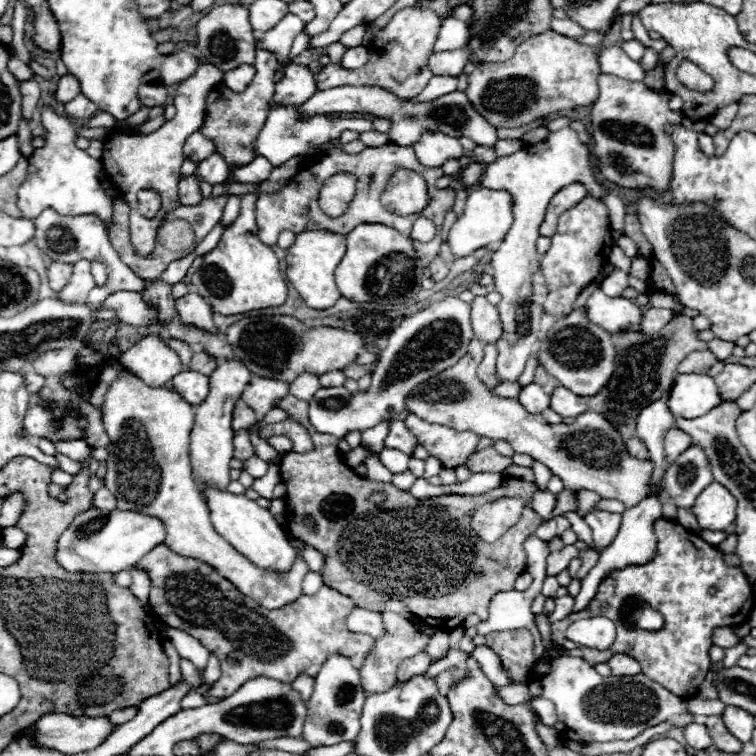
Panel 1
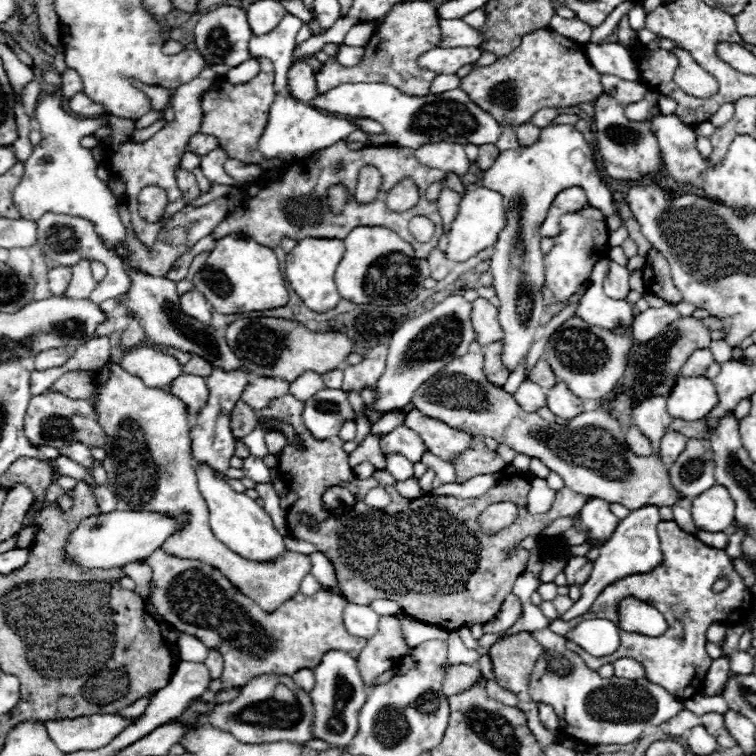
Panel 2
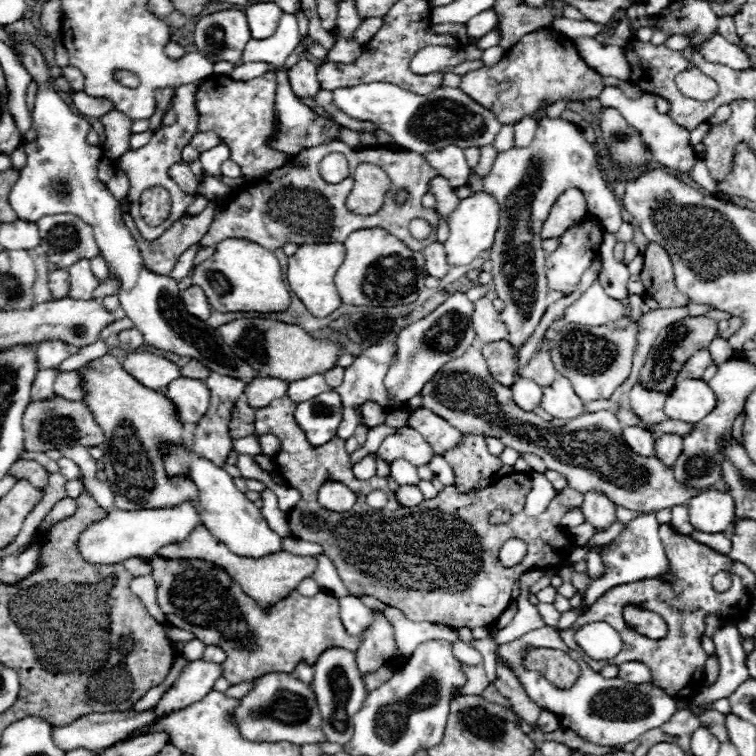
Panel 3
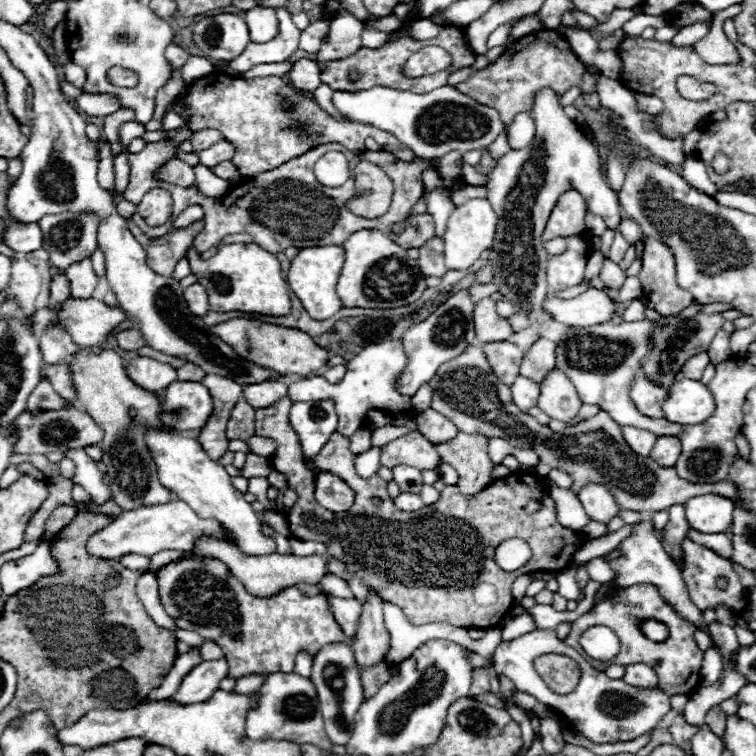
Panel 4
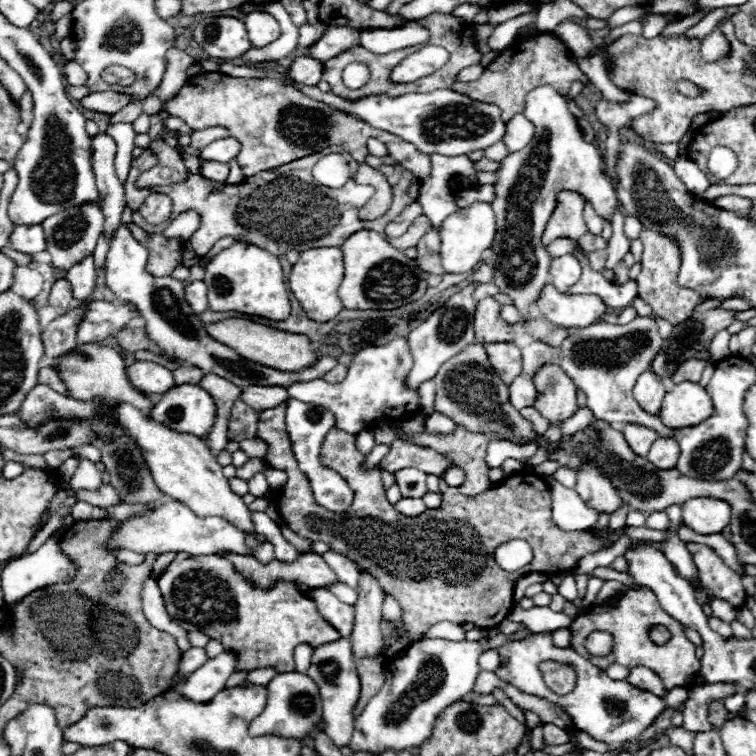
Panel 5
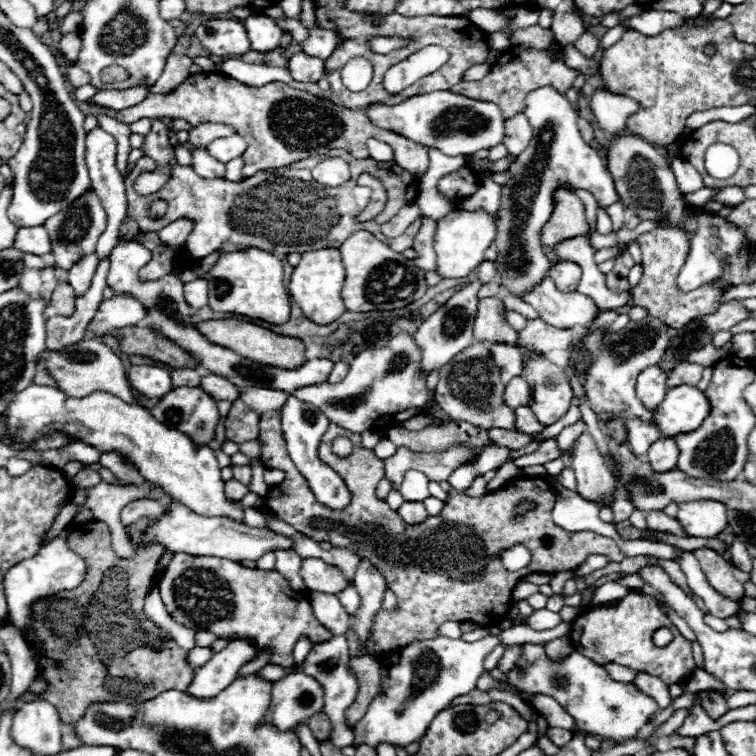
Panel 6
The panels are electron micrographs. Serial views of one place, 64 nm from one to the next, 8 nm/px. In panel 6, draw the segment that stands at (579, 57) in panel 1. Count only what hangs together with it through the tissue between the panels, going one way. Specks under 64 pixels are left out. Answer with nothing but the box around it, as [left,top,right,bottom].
[452,42,578,118]

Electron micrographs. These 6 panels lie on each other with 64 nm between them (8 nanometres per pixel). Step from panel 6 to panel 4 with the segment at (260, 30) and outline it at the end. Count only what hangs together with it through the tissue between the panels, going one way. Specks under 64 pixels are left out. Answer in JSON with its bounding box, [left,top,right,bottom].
[244,8,278,42]

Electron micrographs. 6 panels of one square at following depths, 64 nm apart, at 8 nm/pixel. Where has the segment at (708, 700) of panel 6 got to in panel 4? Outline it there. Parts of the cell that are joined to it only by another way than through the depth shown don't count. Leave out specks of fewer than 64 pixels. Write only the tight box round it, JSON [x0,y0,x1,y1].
[706,706,728,738]

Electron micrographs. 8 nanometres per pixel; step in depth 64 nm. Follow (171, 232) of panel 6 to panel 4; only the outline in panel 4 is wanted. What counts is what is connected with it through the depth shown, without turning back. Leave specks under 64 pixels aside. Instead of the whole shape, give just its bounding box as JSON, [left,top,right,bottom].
[172,206,202,230]

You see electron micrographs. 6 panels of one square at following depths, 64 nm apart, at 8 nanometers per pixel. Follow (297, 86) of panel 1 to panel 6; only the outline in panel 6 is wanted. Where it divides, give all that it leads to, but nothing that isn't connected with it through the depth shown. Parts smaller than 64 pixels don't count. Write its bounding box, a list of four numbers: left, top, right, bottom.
[288,52,324,82]

